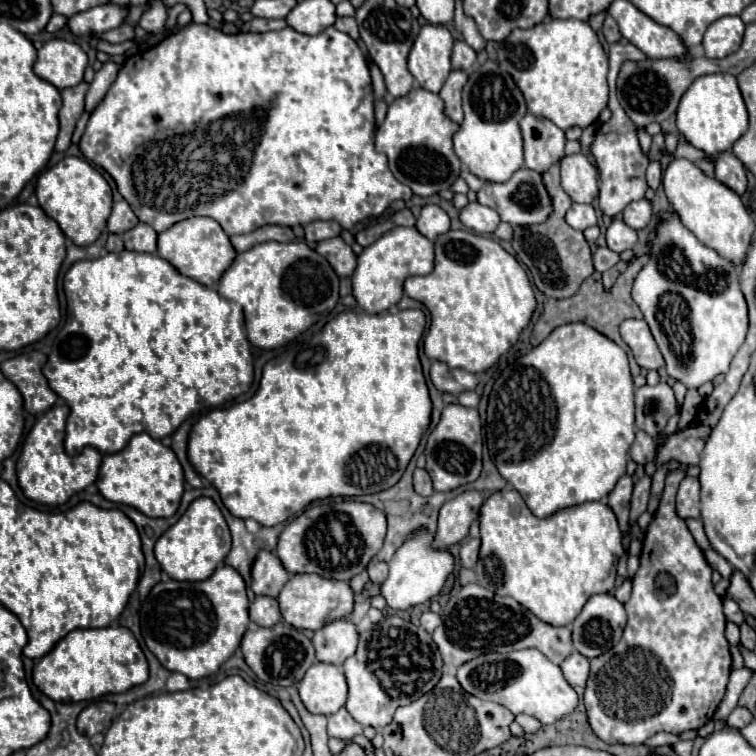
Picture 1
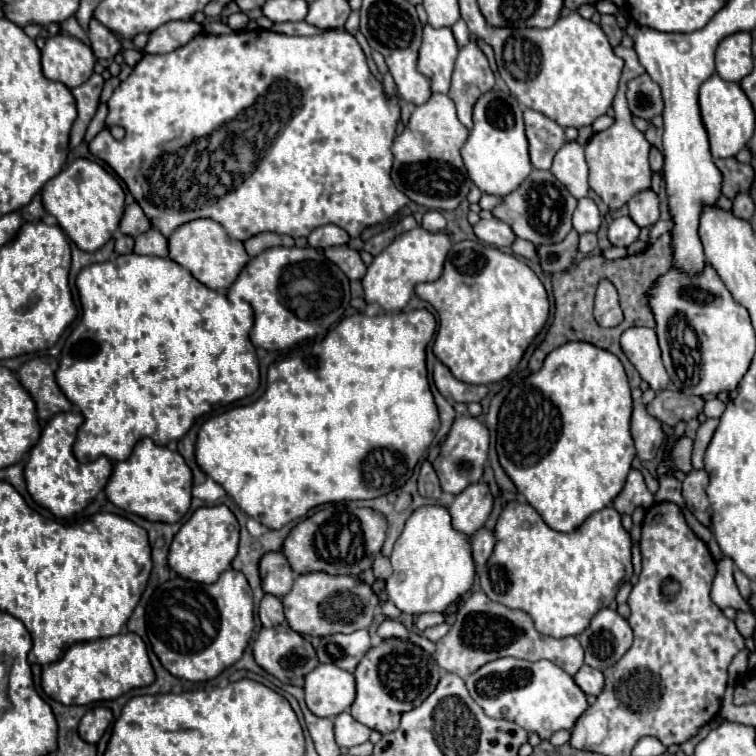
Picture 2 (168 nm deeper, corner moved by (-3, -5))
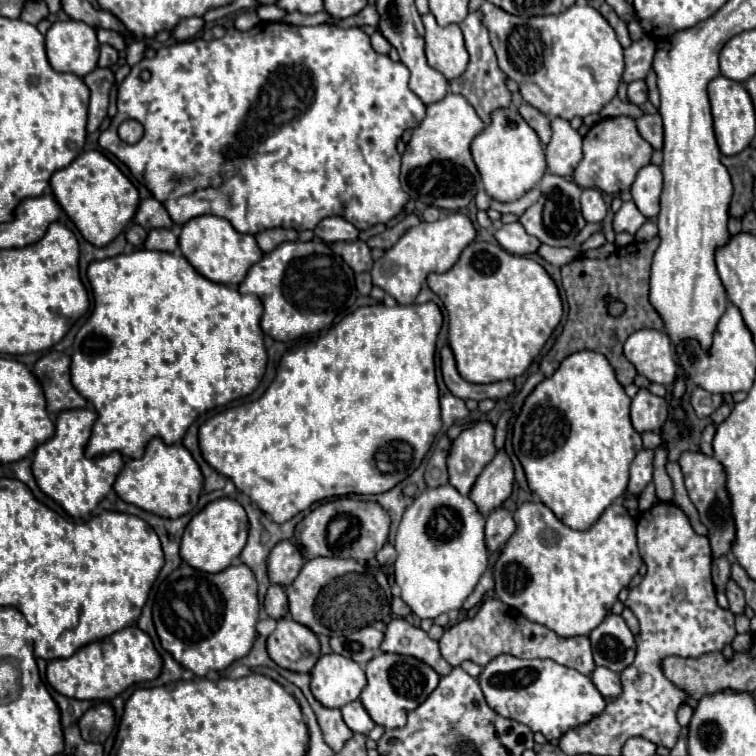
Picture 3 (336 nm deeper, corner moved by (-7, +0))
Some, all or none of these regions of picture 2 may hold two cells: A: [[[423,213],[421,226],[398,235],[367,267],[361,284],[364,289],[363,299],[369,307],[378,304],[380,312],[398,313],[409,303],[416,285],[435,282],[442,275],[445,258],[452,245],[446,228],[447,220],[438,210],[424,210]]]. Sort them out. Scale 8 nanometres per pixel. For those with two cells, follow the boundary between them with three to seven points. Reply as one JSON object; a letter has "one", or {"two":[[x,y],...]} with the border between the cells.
{"A":{"two":[[420,227],[433,232],[447,231]]}}

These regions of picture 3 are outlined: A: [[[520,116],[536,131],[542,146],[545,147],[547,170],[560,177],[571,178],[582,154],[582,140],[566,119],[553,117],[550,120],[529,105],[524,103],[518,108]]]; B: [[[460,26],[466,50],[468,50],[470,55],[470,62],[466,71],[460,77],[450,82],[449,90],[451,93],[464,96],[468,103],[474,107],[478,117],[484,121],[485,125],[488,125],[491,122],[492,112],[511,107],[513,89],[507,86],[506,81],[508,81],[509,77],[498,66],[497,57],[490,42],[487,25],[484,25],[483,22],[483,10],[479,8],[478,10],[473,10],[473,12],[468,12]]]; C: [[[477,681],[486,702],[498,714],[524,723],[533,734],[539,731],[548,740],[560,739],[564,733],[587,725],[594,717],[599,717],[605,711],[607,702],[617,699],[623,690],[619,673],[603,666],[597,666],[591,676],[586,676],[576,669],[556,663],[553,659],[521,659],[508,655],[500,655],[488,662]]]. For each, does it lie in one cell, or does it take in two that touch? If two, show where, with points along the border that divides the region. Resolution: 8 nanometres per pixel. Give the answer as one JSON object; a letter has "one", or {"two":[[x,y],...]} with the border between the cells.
{"A":{"two":[[550,120],[550,135],[545,148]]},"B":"one","C":{"two":[[591,676],[591,681],[595,688],[607,701]]}}

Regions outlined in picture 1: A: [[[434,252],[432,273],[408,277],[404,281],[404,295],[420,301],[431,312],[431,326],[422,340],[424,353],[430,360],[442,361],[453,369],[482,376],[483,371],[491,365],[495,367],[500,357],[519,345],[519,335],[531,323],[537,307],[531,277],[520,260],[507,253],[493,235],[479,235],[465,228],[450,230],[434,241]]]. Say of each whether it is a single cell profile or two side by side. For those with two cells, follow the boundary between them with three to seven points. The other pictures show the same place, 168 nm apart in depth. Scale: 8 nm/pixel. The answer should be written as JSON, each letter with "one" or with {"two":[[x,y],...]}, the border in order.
{"A":"one"}

